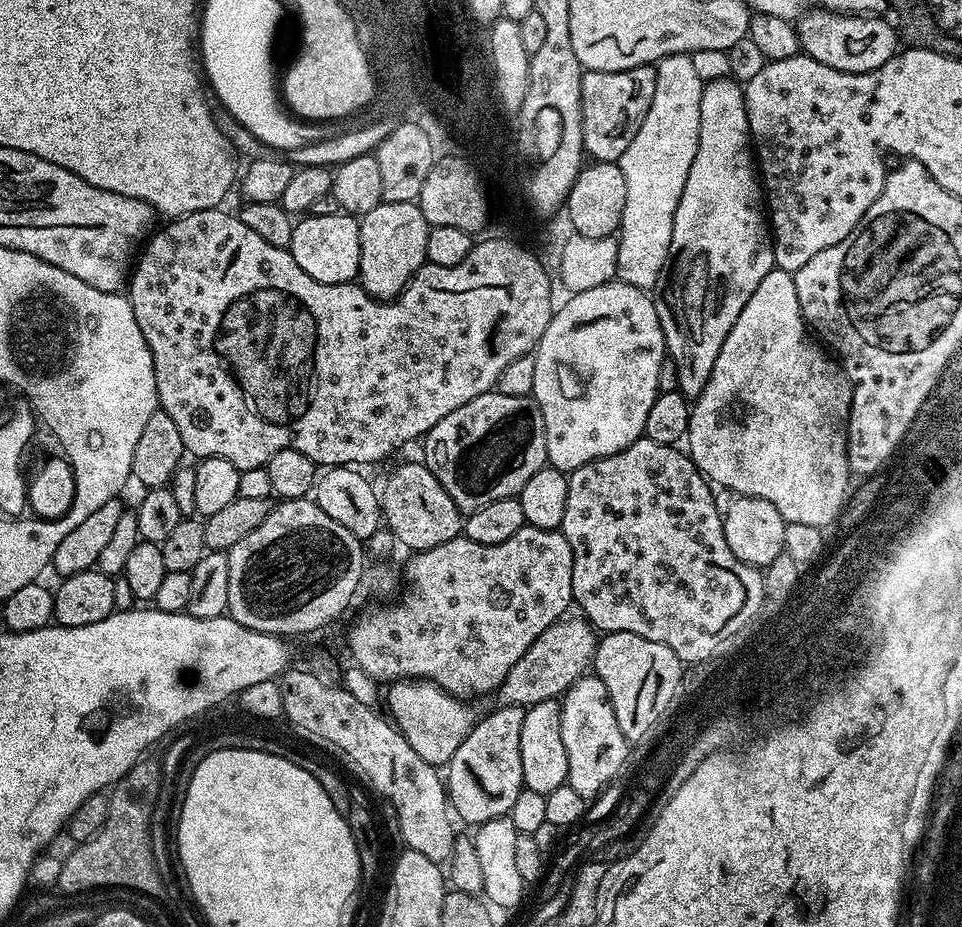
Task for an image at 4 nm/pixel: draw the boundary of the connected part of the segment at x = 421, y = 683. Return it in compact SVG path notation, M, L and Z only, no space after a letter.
M397 680L389 683L387 688L387 715L391 723L399 728L406 742L410 742L414 750L418 750L418 758L433 766L447 765L454 750L462 746L462 742L477 722L478 713L472 709L473 705L450 695L429 680Z

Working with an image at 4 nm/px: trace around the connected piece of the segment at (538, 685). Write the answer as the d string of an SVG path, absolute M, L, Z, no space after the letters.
M561 618L550 625L533 642L530 650L526 650L526 654L522 654L518 662L514 662L510 674L498 689L498 696L501 696L504 704L531 706L563 697L568 687L589 671L596 655L597 633L583 618L568 619Z

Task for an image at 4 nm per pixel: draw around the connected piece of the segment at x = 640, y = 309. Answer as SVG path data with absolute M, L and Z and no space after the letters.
M619 278L608 284L594 286L594 290L573 292L567 297L564 305L557 307L550 318L550 326L546 326L546 334L536 343L534 349L534 386L531 397L542 410L542 422L546 426L546 454L548 464L565 474L573 472L578 466L586 466L586 462L594 462L598 458L606 458L610 454L618 454L626 450L635 440L644 436L646 417L650 415L650 406L654 406L657 396L660 395L658 386L658 370L662 370L662 362L666 359L664 335L662 326L658 322L656 301L643 288L635 288Z

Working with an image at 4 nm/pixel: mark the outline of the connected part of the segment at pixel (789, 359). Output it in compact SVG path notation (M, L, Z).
M775 267L758 282L758 290L750 294L750 302L742 306L738 322L734 322L730 334L726 334L726 342L722 342L722 350L718 350L706 388L691 405L686 452L713 485L721 484L736 496L753 496L770 502L789 524L802 522L824 530L827 524L835 525L839 521L850 495L848 415L851 405L852 383L844 369L813 339L804 323L793 273Z

